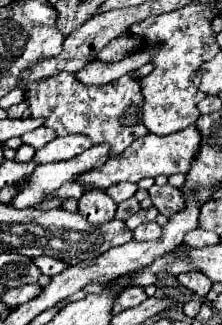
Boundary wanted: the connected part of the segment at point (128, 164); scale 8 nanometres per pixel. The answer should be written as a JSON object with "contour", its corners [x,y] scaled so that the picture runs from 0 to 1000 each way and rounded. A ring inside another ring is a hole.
{"contour":[[[874,388],[784,406],[766,418],[703,418],[703,412],[658,412],[622,431],[604,431],[541,480],[495,486],[468,511],[396,523],[360,542],[333,548],[333,560],[369,572],[414,572],[441,585],[486,585],[495,572],[532,560],[631,560],[640,548],[703,548],[721,535],[766,542],[766,535],[838,535],[865,486],[883,480],[883,462],[901,449],[901,412]]]}

